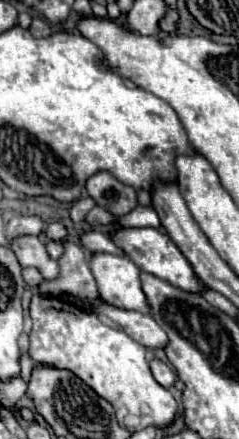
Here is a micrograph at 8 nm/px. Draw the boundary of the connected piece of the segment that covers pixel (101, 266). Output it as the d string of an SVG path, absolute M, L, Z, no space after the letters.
M97 252L91 258L91 272L97 280L99 294L107 304L149 314L149 304L139 280L141 270L131 258Z

